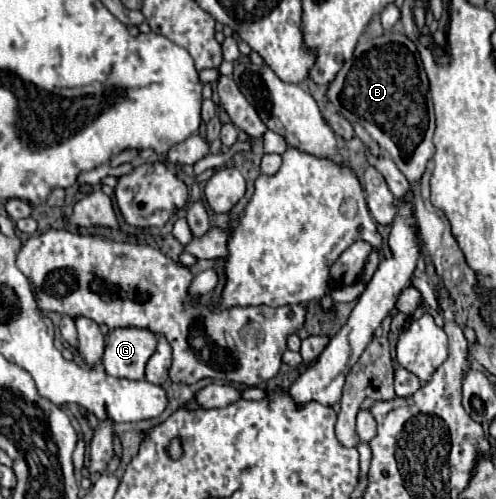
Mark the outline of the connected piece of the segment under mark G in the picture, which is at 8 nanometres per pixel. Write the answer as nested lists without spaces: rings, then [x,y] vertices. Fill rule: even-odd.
[[[111,329],[105,335],[105,373],[125,379],[143,379],[145,361],[149,361],[155,347],[157,337],[149,329]]]

